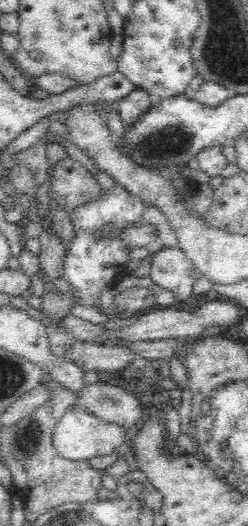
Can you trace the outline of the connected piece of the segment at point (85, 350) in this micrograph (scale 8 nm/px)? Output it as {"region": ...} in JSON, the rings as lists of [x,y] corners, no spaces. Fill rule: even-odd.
{"region":[[[76,341],[68,348],[66,358],[84,372],[115,372],[125,369],[134,360],[135,355],[136,351],[130,347]]]}

